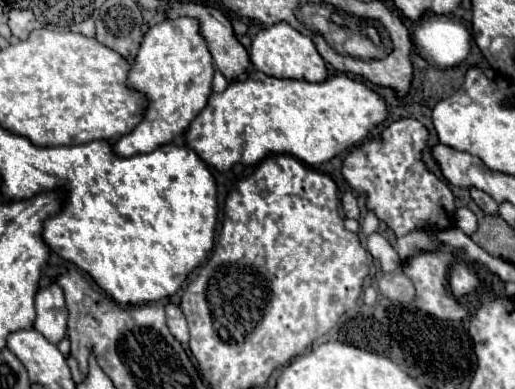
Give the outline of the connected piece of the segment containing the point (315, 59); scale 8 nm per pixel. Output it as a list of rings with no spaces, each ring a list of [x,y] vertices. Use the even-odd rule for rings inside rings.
[[[284,21],[258,31],[250,47],[250,61],[256,71],[278,79],[302,79],[316,83],[326,79],[326,61],[318,55],[312,39],[298,33],[292,25]]]

